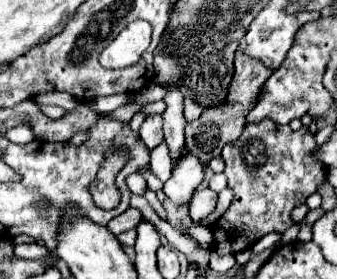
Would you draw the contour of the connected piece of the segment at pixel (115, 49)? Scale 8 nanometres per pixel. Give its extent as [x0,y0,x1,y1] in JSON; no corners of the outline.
[99,21,151,69]

